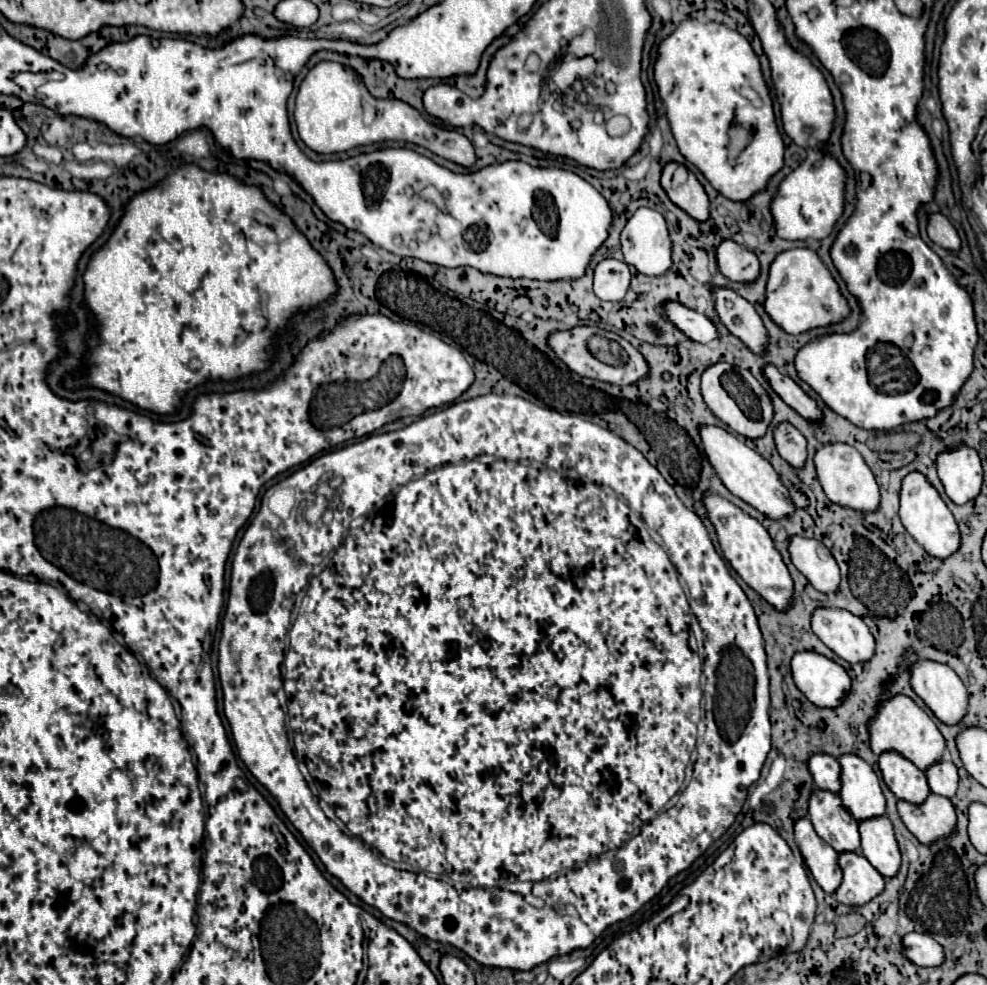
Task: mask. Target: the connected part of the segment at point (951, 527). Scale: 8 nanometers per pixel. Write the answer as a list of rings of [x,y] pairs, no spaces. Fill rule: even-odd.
[[[909,473],[903,479],[899,517],[909,535],[935,559],[947,559],[961,547],[961,533],[953,513],[947,509],[939,493],[927,483],[927,479],[921,473]]]

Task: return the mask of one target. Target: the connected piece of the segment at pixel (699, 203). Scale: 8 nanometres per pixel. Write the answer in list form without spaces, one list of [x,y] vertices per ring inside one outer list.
[[[667,163],[665,165],[663,175],[661,175],[661,187],[665,189],[665,193],[669,195],[669,199],[677,207],[685,209],[685,213],[689,217],[693,217],[695,221],[707,221],[709,219],[709,197],[707,197],[703,185],[695,179],[693,173],[689,173],[687,183],[683,183],[679,187],[673,187],[671,177],[675,173],[675,167],[677,167],[677,163]]]

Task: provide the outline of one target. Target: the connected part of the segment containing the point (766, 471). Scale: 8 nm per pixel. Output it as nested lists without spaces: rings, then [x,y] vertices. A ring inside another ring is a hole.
[[[701,427],[701,439],[705,447],[705,455],[711,461],[713,469],[717,471],[723,485],[739,499],[761,511],[769,519],[785,519],[793,515],[793,501],[789,497],[789,491],[777,477],[777,471],[769,461],[765,461],[757,451],[749,449],[745,443],[741,443],[735,435],[731,435],[725,429],[719,427]]]

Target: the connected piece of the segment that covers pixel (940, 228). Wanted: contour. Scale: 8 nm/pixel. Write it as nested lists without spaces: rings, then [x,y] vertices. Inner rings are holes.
[[[941,213],[931,215],[929,225],[927,225],[927,233],[929,233],[931,241],[941,245],[943,249],[949,249],[955,253],[961,251],[961,237],[959,237],[957,229],[953,227],[953,223],[945,215],[941,215]]]

